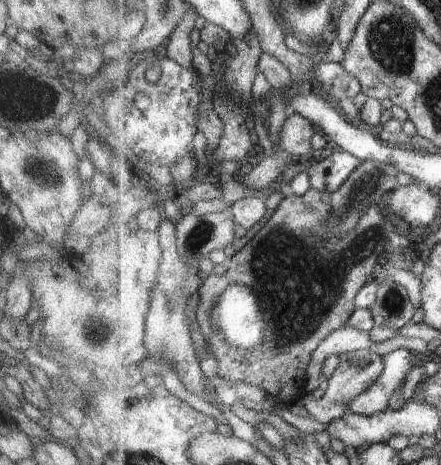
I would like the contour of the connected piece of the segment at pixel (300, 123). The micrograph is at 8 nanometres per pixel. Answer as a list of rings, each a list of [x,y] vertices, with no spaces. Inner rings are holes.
[[[293,112],[281,131],[279,146],[298,160],[304,160],[305,156],[315,154],[311,148],[311,138],[315,136],[316,129],[312,125],[303,114]]]

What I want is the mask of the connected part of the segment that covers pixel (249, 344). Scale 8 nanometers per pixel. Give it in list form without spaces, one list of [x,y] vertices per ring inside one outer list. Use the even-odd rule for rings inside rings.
[[[230,284],[213,310],[213,326],[240,348],[259,348],[265,340],[265,318],[249,286]]]

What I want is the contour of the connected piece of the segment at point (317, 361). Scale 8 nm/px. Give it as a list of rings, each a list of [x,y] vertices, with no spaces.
[[[347,321],[345,326],[341,326],[339,330],[335,330],[333,334],[329,334],[312,354],[311,362],[307,368],[307,372],[305,372],[307,394],[319,388],[319,382],[323,380],[321,374],[323,362],[329,356],[337,354],[340,357],[341,354],[347,354],[347,352],[373,348],[373,344],[375,342],[371,340],[371,336],[367,332],[353,328],[349,321]]]

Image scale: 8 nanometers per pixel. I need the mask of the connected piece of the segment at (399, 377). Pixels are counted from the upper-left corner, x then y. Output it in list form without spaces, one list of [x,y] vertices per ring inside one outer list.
[[[401,348],[383,355],[385,370],[381,378],[372,388],[351,402],[351,413],[371,416],[389,409],[389,400],[399,388],[403,388],[413,368],[412,354],[409,351]]]

